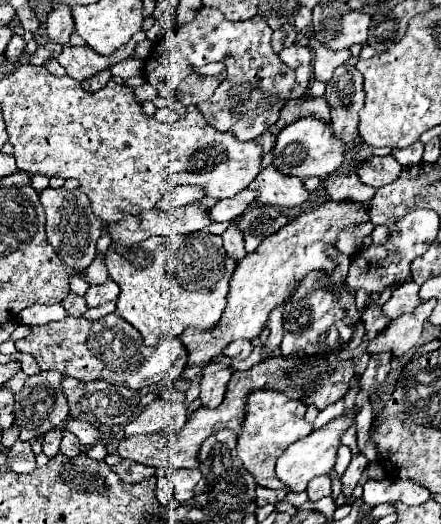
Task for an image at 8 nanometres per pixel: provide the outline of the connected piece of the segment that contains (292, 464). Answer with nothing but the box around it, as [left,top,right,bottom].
[277,407,357,493]

